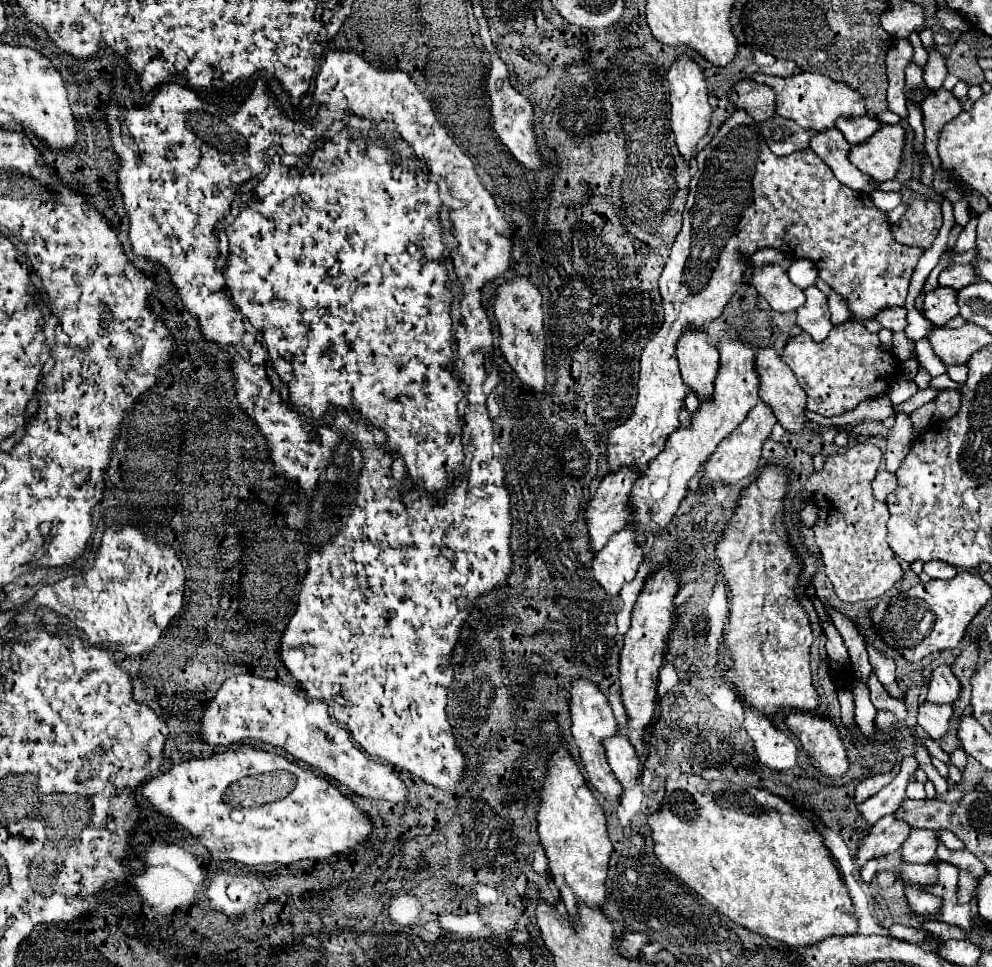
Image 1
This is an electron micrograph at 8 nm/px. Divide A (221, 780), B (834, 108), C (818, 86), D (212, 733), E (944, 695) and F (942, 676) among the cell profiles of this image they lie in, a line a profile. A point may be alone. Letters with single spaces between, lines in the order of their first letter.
A
B C
D
E F

